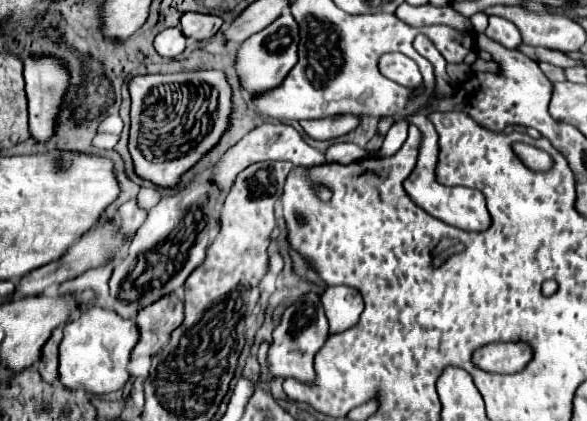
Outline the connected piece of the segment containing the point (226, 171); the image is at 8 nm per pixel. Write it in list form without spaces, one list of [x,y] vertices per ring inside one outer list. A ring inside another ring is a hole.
[[[265,122],[255,130],[251,130],[247,136],[243,136],[233,148],[225,152],[225,156],[213,168],[213,180],[219,184],[221,190],[229,190],[231,182],[235,182],[241,170],[245,170],[255,162],[265,162],[265,160],[287,160],[287,162],[293,162],[295,166],[319,166],[327,162],[321,152],[305,144],[301,134],[293,126],[283,122]]]

